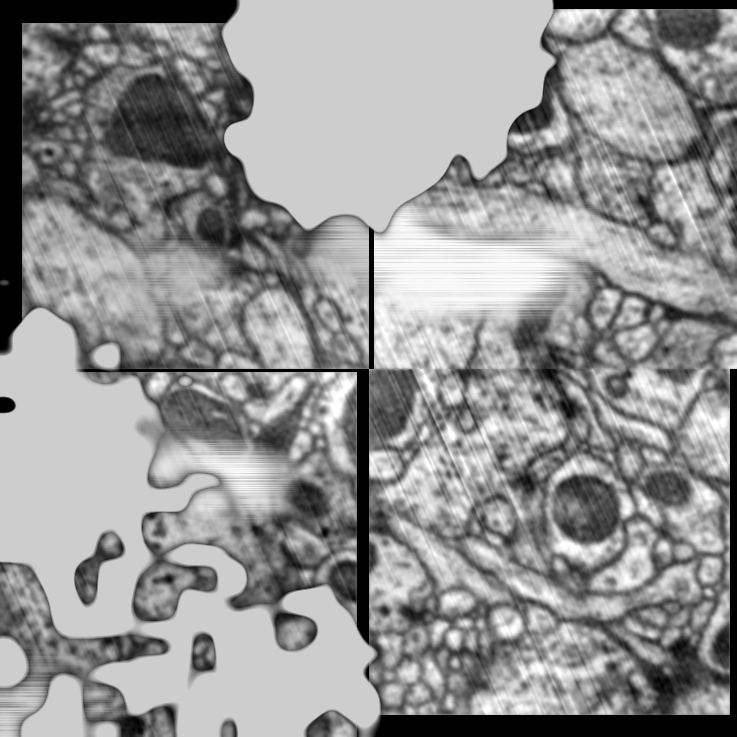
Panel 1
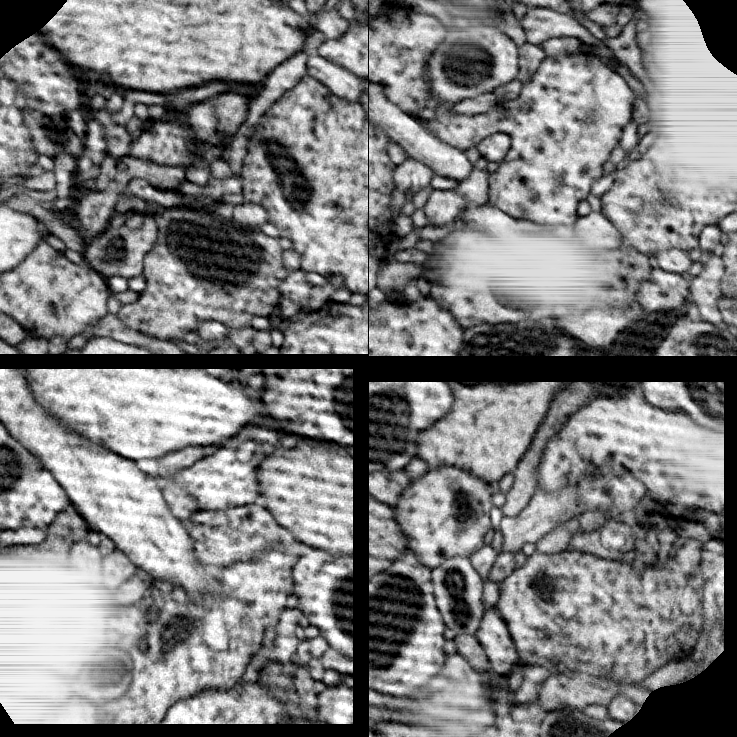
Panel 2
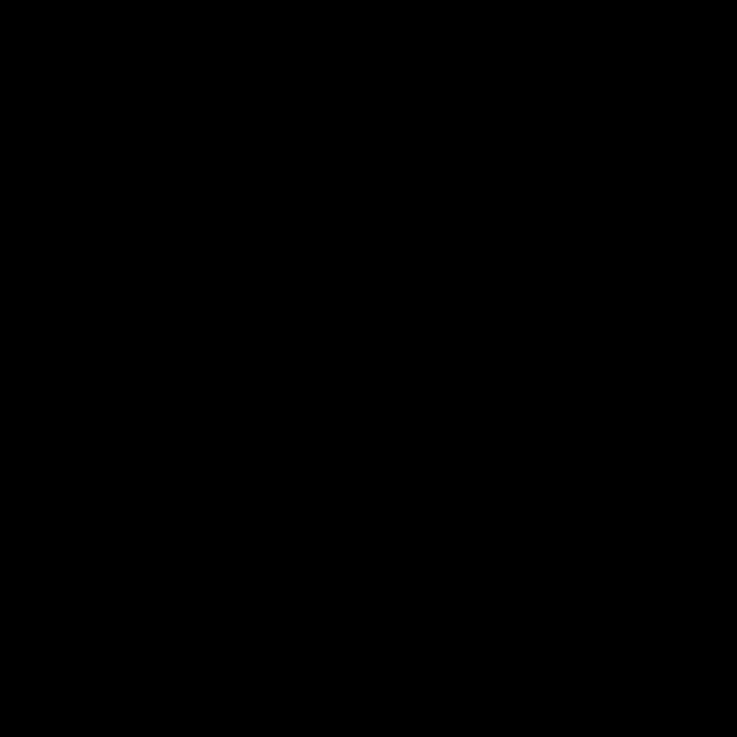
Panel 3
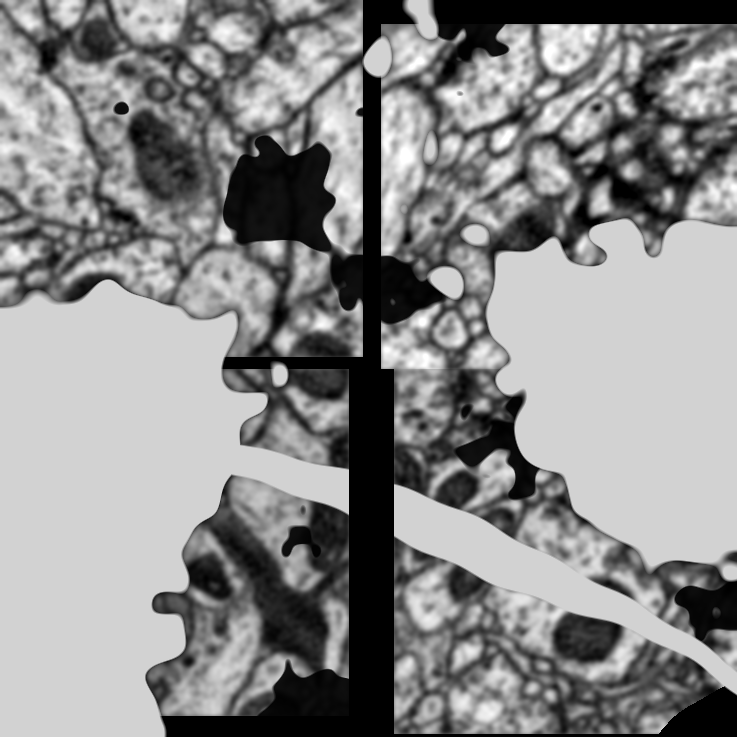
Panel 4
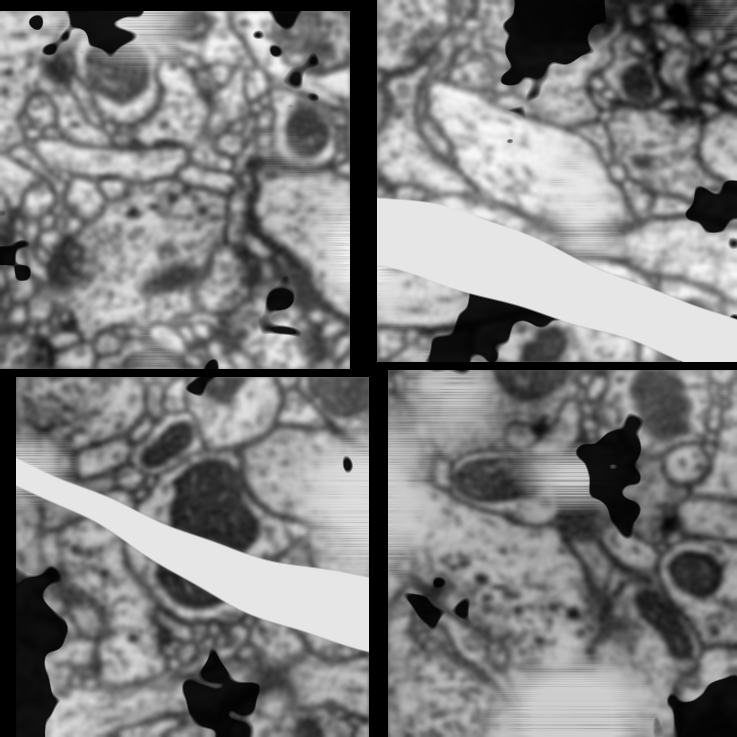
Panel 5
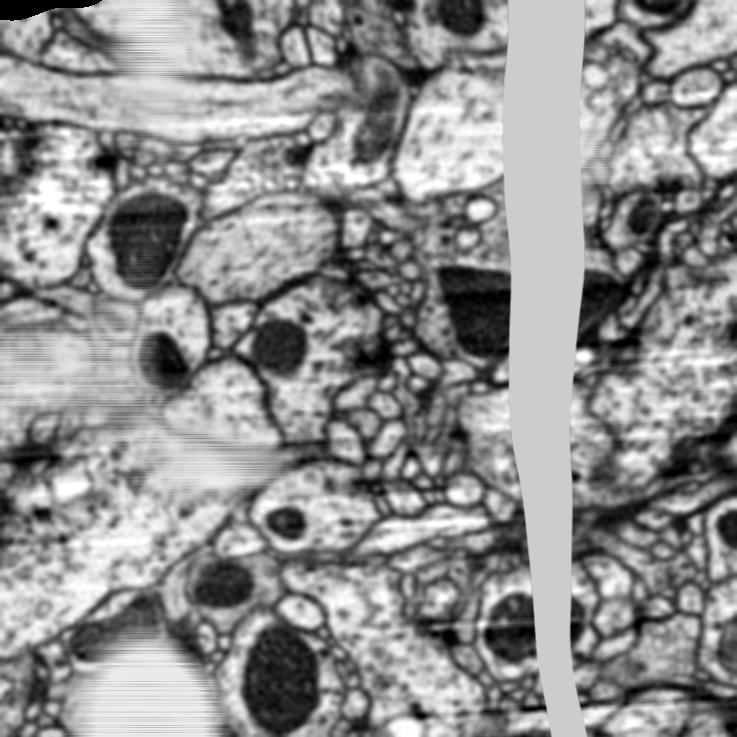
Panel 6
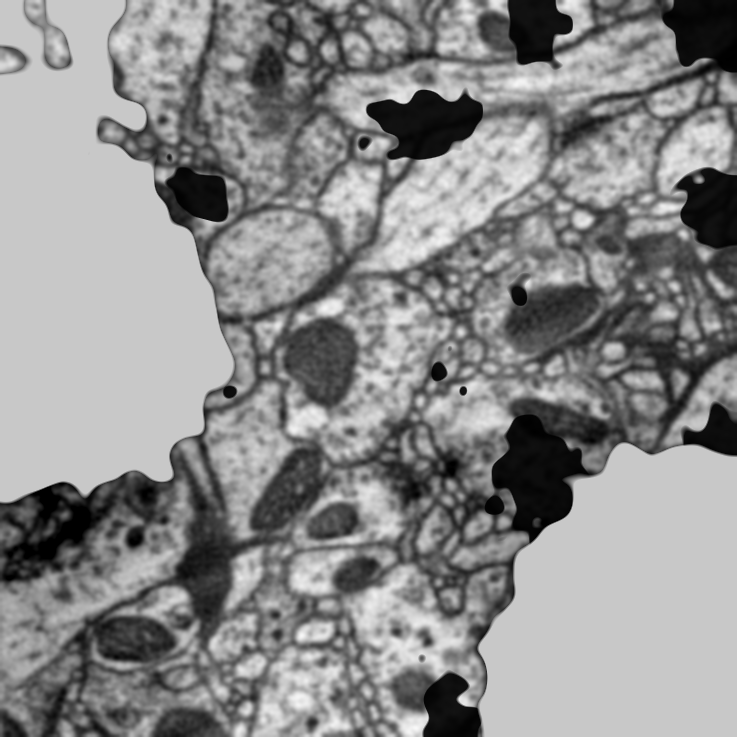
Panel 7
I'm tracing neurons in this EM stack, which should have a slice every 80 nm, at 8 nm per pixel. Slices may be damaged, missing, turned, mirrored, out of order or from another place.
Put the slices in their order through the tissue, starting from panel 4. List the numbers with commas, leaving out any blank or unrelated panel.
4, 7, 2, 5, 1, 6

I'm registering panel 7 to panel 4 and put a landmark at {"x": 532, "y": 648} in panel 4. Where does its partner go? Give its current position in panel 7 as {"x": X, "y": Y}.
{"x": 367, "y": 670}

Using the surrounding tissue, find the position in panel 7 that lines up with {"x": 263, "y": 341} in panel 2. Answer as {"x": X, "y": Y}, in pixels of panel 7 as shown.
{"x": 444, "y": 295}

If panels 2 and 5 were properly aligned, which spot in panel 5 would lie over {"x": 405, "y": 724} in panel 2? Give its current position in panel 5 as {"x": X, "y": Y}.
{"x": 106, "y": 606}

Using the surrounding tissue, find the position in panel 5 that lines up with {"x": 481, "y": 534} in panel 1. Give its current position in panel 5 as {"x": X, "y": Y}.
{"x": 31, "y": 135}

